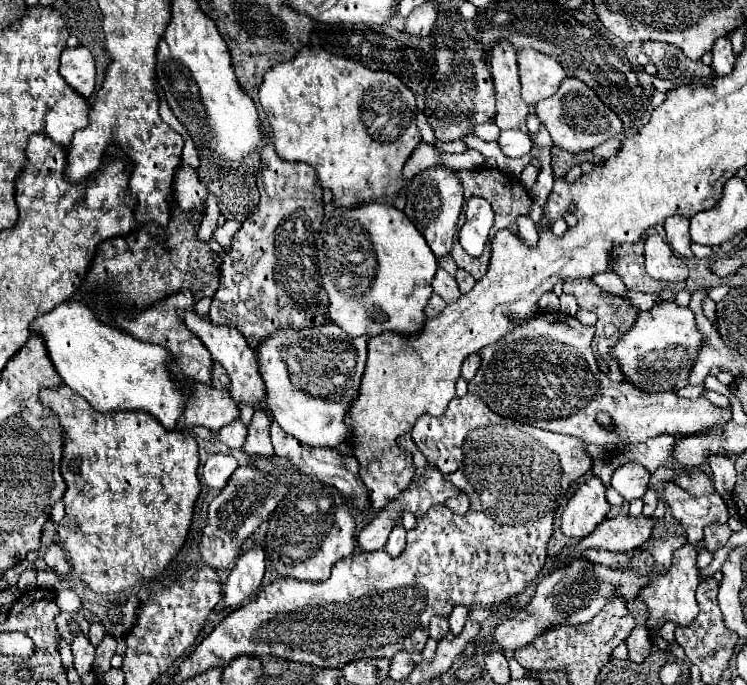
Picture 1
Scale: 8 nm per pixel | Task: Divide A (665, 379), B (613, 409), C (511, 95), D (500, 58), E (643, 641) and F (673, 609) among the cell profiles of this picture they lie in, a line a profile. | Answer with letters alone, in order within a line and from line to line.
A
B
C D
E
F

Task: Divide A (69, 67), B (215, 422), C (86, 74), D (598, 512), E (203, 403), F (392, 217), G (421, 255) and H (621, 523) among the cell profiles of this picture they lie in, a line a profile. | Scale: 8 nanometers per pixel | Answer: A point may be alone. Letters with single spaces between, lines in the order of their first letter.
A C
B E
D
F G
H

